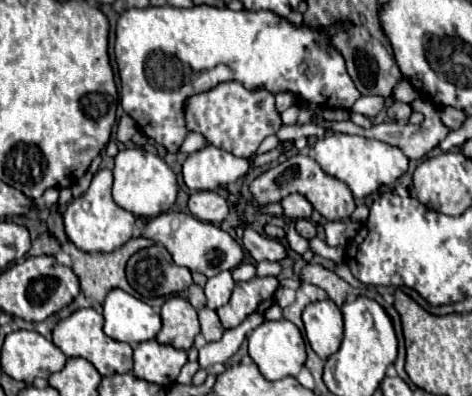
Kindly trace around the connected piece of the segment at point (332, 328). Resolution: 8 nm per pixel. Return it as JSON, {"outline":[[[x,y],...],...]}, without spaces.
{"outline":[[[315,301],[303,309],[303,325],[305,335],[311,349],[325,361],[333,355],[343,339],[343,313],[331,301]]]}

